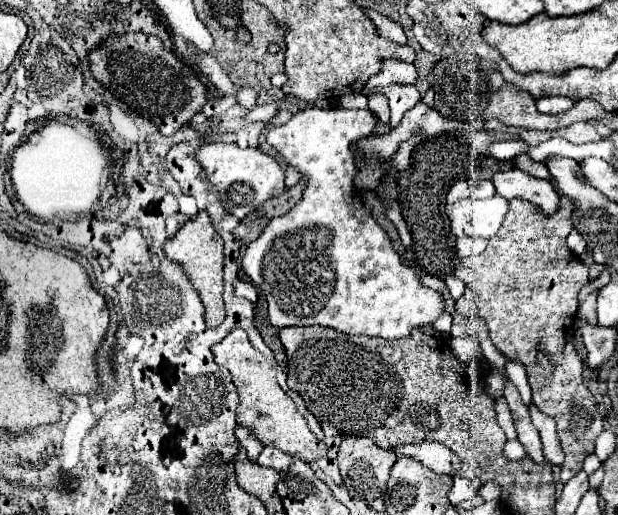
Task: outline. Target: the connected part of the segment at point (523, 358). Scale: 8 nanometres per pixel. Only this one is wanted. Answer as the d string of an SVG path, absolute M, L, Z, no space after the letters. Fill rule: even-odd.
M561 196L558 212L556 212L554 216L546 218L546 216L544 216L534 204L528 204L527 200L515 198L508 201L506 220L504 220L504 224L500 226L500 230L494 234L494 238L490 238L488 248L486 248L480 256L466 258L466 260L462 262L462 266L454 272L454 274L466 284L466 288L464 288L464 294L456 300L456 312L464 316L463 320L454 324L453 319L450 331L450 340L452 340L452 338L472 338L472 340L476 342L476 334L474 334L474 330L472 330L472 322L476 322L476 320L484 320L486 326L488 326L488 332L490 332L490 340L492 340L492 344L494 344L494 346L496 346L496 348L498 348L508 360L516 360L516 362L522 362L522 364L524 364L526 374L528 374L528 382L530 382L530 386L532 386L532 400L534 400L534 404L540 408L540 412L548 414L548 416L556 422L556 430L558 430L560 446L562 446L562 450L564 450L564 454L566 454L564 464L562 464L562 472L560 472L560 482L562 482L562 484L566 484L574 474L578 474L578 472L582 470L584 458L586 458L588 454L594 452L594 442L596 442L598 434L602 432L602 424L600 424L602 418L600 418L600 414L598 414L598 410L596 410L596 402L594 402L590 390L588 390L588 388L584 386L584 382L582 382L582 360L580 360L578 354L574 352L574 342L572 342L572 340L574 340L574 318L576 318L576 310L578 310L578 292L580 292L582 286L588 282L588 268L586 268L586 264L580 262L580 258L574 256L574 254L568 250L568 246L566 246L566 236L568 236L570 230L572 230L572 212L574 212L575 208L576 204L573 200L568 200L566 196ZM454 330L464 330L464 336L452 336Z

